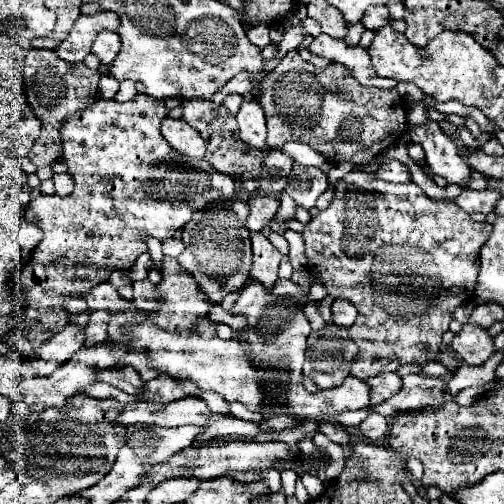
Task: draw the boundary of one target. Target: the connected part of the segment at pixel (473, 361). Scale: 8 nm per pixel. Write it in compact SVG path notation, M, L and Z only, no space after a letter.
M464 324L450 346L468 366L480 366L492 356L492 352L496 352L494 338L488 334L488 330L472 324Z

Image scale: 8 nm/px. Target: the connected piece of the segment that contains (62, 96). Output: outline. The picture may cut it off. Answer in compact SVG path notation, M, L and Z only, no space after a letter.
M30 50L24 64L24 90L28 104L36 112L42 122L40 138L34 142L28 158L36 166L48 166L62 156L62 138L60 128L64 126L66 116L78 114L84 108L92 106L98 100L98 78L96 70L90 70L84 62L70 64L66 60L58 60L54 50Z

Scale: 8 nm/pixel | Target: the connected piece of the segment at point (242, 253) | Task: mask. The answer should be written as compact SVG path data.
M218 200L218 204L210 204L210 208L198 210L194 220L186 224L182 230L184 252L178 256L180 266L194 276L200 286L200 292L216 306L234 290L242 290L250 280L252 270L252 248L250 248L250 232L246 232L246 216L248 206L244 200Z

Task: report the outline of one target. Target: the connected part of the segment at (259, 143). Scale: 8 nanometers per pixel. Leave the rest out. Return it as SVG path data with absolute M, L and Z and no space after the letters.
M244 100L236 114L240 136L254 148L266 148L266 114L258 100Z

